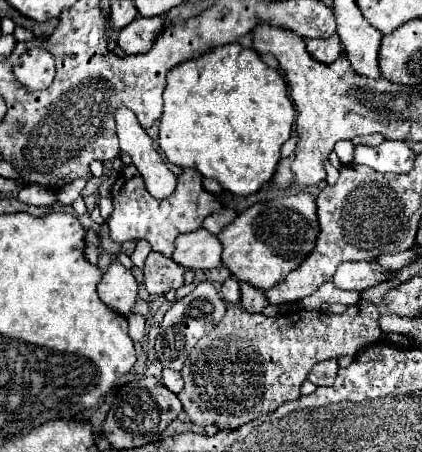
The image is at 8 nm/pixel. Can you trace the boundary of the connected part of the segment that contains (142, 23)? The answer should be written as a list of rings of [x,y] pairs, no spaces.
[[[138,16],[128,26],[118,30],[116,42],[126,54],[144,54],[152,48],[162,26],[164,26],[164,22],[158,16],[154,16],[154,18]]]

